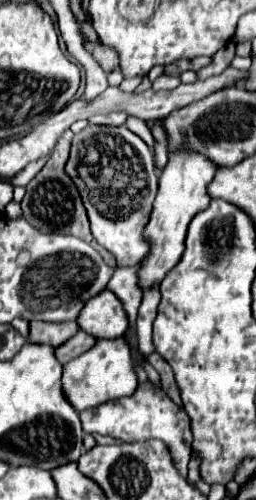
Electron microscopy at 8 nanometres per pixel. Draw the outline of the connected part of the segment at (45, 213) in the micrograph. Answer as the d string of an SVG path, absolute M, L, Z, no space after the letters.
M64 132L64 136L58 140L50 160L46 162L46 166L28 182L26 186L26 194L20 202L22 206L22 212L24 212L24 218L38 230L42 232L56 232L56 234L70 234L70 236L76 236L76 238L82 238L84 242L92 244L96 250L102 252L102 258L106 260L108 266L116 266L116 260L110 252L102 250L94 236L90 234L90 222L88 222L88 216L86 216L86 208L82 204L82 198L78 194L78 188L76 184L72 182L72 178L66 174L66 162L68 162L68 154L70 154L70 140L72 140L72 132Z

